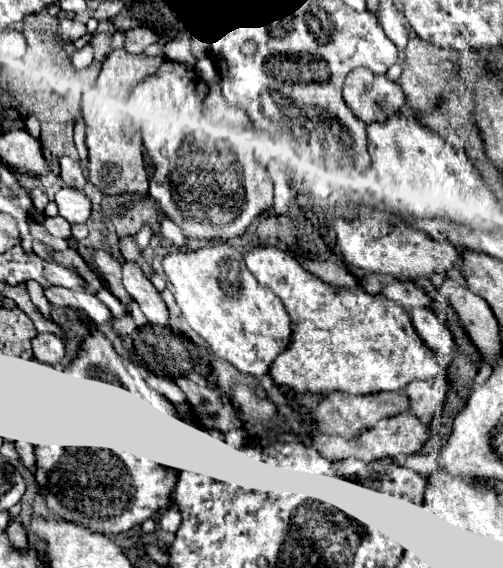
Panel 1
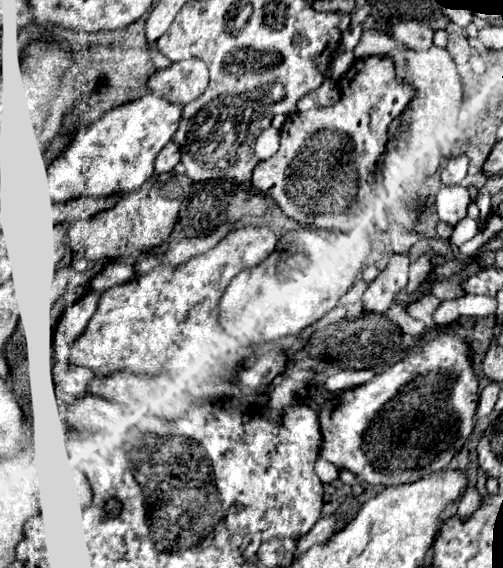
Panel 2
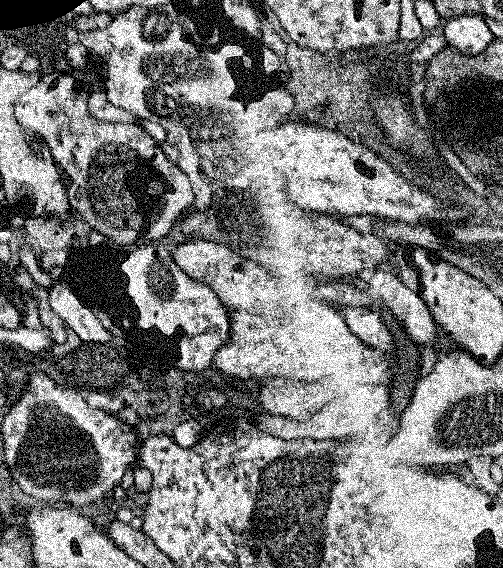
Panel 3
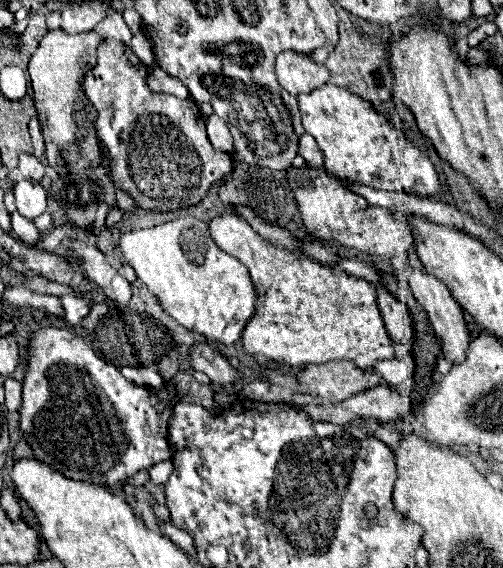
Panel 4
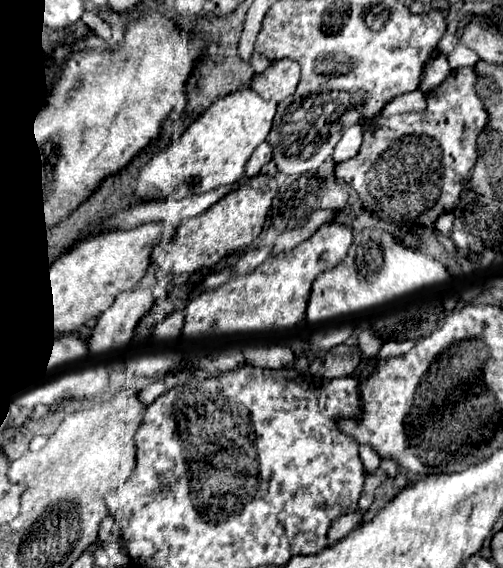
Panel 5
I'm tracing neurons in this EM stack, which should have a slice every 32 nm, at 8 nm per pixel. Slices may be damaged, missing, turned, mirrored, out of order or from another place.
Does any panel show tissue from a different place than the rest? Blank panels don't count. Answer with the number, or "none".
none

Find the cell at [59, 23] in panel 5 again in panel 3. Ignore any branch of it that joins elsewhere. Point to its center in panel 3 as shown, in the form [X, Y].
[470, 33]

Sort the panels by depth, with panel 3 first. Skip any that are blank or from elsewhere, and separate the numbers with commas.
3, 1, 2, 4, 5

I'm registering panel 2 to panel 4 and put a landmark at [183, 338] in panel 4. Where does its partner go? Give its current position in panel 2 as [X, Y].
[301, 340]

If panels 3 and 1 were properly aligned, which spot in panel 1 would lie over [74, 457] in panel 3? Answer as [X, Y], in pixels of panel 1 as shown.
[106, 483]

